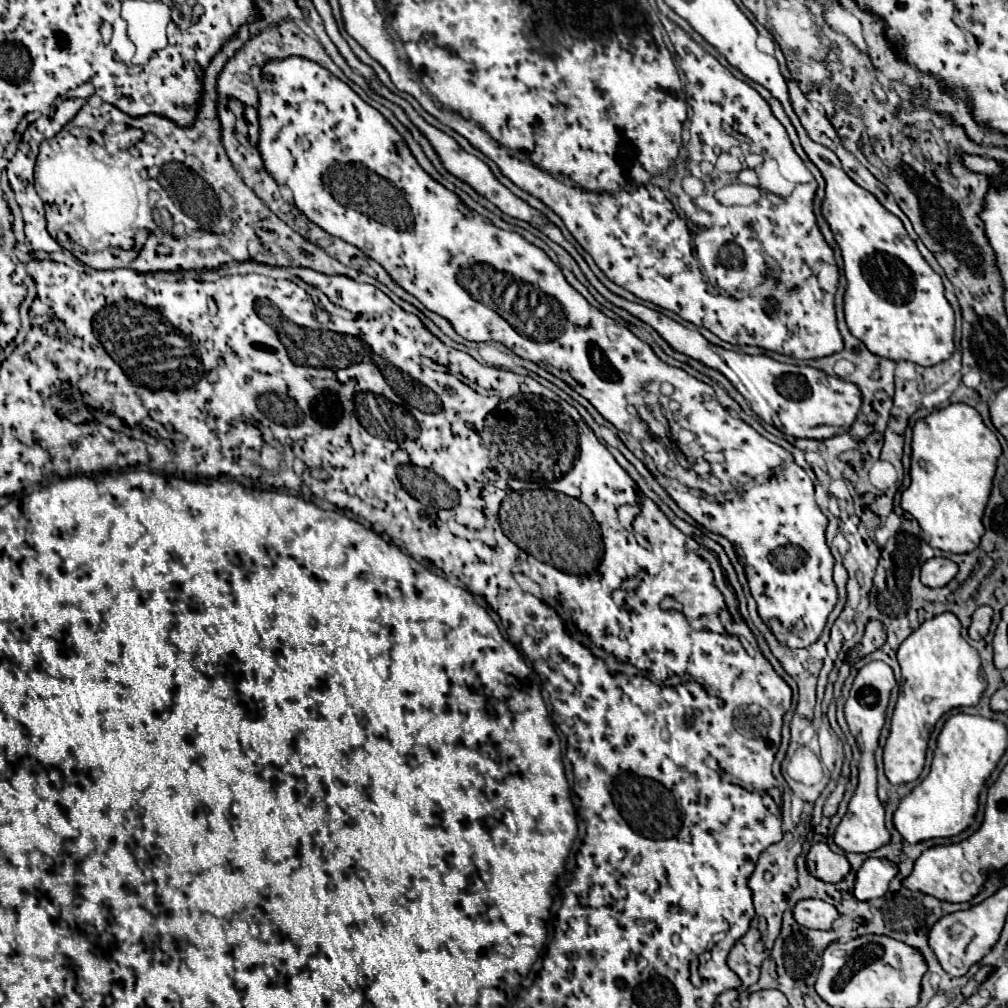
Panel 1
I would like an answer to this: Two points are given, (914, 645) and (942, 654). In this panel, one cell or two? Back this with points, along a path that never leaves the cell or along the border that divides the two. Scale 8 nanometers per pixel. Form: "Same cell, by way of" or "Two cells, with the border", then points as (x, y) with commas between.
Same cell, by way of (928, 648)

